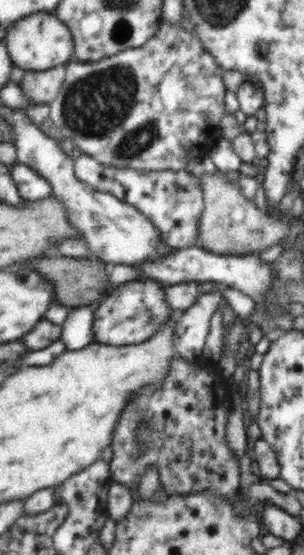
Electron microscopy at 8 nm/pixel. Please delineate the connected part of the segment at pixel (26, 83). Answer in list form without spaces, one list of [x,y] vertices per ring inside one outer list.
[[[57,64],[49,70],[25,71],[19,83],[33,105],[49,105],[57,98],[66,77],[66,65]]]

